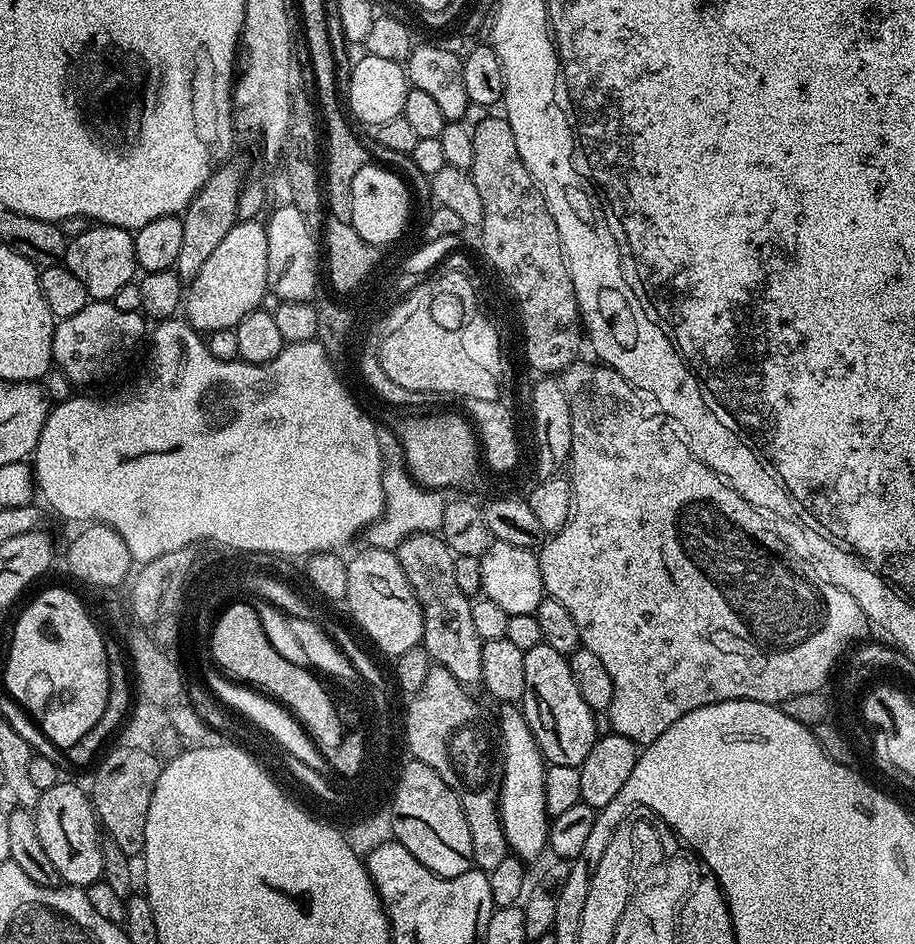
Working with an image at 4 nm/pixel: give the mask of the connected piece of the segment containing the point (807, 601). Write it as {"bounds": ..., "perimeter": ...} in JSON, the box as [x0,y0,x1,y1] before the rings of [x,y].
{"bounds":[538,358,870,746],"perimeter":[[[584,358],[577,359],[575,364],[571,364],[563,372],[559,373],[558,379],[562,390],[566,394],[566,398],[570,402],[570,418],[572,419],[572,454],[570,457],[570,465],[572,464],[572,476],[570,475],[570,483],[572,485],[572,513],[566,522],[566,526],[562,526],[560,532],[551,533],[541,543],[538,549],[540,558],[540,569],[542,570],[542,582],[544,583],[545,593],[553,596],[558,602],[562,602],[562,606],[566,606],[570,618],[574,618],[574,626],[578,626],[578,634],[582,647],[590,650],[606,666],[609,671],[610,679],[613,682],[613,700],[610,702],[606,711],[606,717],[612,723],[611,731],[618,736],[630,738],[638,746],[647,746],[650,742],[654,742],[654,738],[658,738],[658,734],[662,734],[666,730],[670,730],[670,726],[674,726],[674,722],[678,722],[678,718],[682,718],[682,714],[690,714],[690,710],[698,710],[702,706],[710,706],[718,702],[726,702],[727,700],[753,700],[754,702],[766,702],[767,704],[783,705],[786,698],[794,698],[794,694],[810,694],[811,692],[821,691],[825,686],[824,683],[832,676],[832,671],[836,668],[836,663],[845,659],[846,653],[857,642],[863,641],[864,636],[870,629],[870,621],[866,613],[862,610],[862,606],[858,606],[858,602],[854,602],[854,598],[850,598],[850,594],[846,594],[846,590],[842,590],[838,586],[834,586],[828,577],[820,571],[815,563],[809,562],[803,555],[795,556],[794,553],[788,552],[788,548],[784,545],[784,540],[778,533],[772,529],[773,521],[761,509],[755,508],[750,502],[746,502],[739,494],[732,489],[731,484],[725,482],[721,477],[717,476],[712,469],[706,467],[702,461],[697,459],[688,442],[680,435],[676,436],[666,426],[663,415],[649,415],[642,399],[641,393],[635,389],[629,380],[624,379],[624,374],[614,371],[603,362],[595,362],[596,364],[587,364]]]}

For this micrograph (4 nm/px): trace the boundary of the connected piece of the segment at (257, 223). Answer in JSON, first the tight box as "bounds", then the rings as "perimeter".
{"bounds":[182,219,269,334],"perimeter":[[[259,219],[239,221],[222,238],[210,259],[198,270],[186,288],[182,312],[189,324],[201,334],[235,328],[246,314],[257,311],[269,291],[266,266],[266,227]]]}

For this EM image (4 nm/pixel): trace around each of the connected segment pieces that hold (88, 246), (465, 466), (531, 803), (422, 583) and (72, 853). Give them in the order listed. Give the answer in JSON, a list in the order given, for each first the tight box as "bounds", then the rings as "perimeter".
[{"bounds":[63,223,138,300],"perimeter":[[[97,223],[89,226],[86,234],[78,234],[69,239],[63,263],[74,274],[74,278],[86,286],[92,300],[111,300],[114,294],[118,294],[118,290],[122,290],[122,286],[133,283],[138,269],[132,237],[133,233],[127,228]]]},{"bounds":[398,414,484,490],"perimeter":[[[434,414],[406,419],[398,438],[408,474],[421,487],[433,490],[468,488],[478,483],[484,473],[481,446],[473,425],[456,414]]]},{"bounds":[498,706,550,862],"perimeter":[[[516,706],[500,708],[498,715],[498,739],[504,761],[504,777],[500,783],[498,809],[502,830],[506,834],[511,855],[525,862],[539,858],[548,848],[548,826],[550,817],[546,810],[546,761],[536,745],[534,734],[526,722],[523,711]]]},{"bounds":[394,532,484,685],"perimeter":[[[416,532],[394,551],[420,603],[424,626],[422,646],[428,651],[433,665],[450,670],[462,685],[479,685],[484,641],[478,630],[474,630],[474,617],[470,614],[472,600],[462,594],[457,585],[454,575],[457,553],[444,541],[443,535],[436,532]]]},{"bounds":[34,782,102,890],"perimeter":[[[57,782],[50,786],[50,790],[40,793],[34,809],[38,842],[42,842],[42,850],[46,850],[61,881],[73,888],[86,890],[102,879],[102,832],[98,827],[96,809],[92,806],[89,793],[85,789],[83,792],[76,784],[64,783]]]}]

